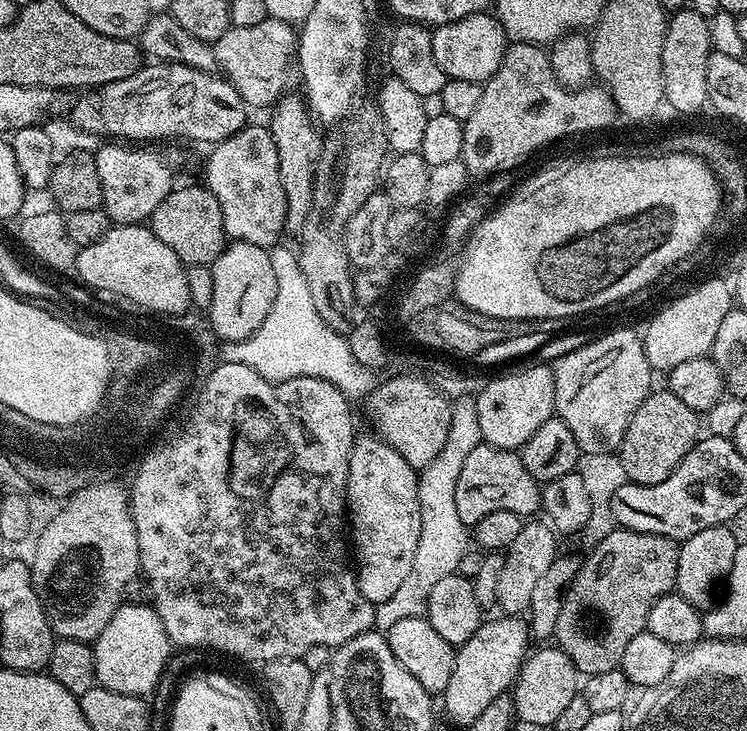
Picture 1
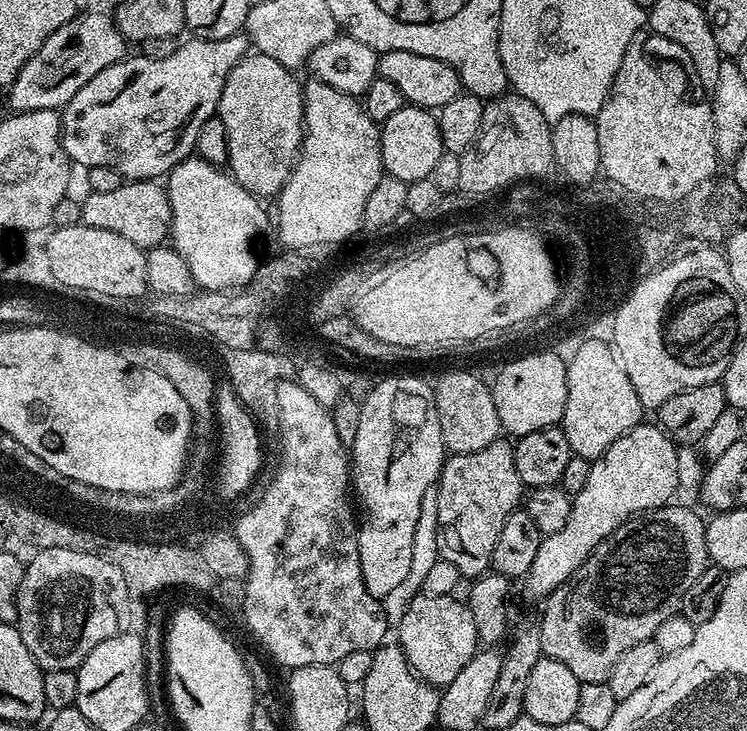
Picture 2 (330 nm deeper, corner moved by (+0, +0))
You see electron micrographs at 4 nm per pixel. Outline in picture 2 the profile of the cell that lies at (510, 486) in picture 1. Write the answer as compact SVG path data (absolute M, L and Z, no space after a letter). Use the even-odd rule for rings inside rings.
M497 438L490 446L474 450L470 454L452 454L444 461L440 479L434 489L434 503L438 506L438 550L440 559L458 566L461 577L475 578L489 571L494 554L494 542L502 534L502 525L512 512L521 507L526 489L518 478L514 466L513 445L507 439Z

